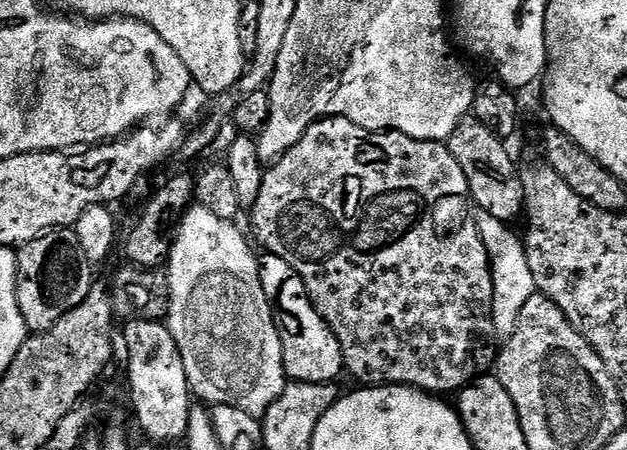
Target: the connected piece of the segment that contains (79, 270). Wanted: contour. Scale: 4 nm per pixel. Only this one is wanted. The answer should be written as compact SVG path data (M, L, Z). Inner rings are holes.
M55 229L22 244L16 251L18 257L18 304L20 313L30 333L47 331L64 317L84 297L96 282L95 268L84 257L80 241L72 229Z

